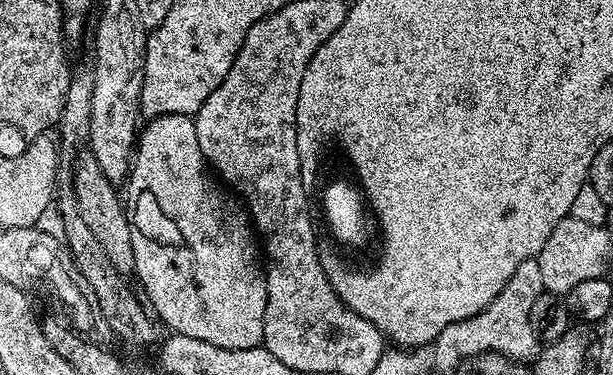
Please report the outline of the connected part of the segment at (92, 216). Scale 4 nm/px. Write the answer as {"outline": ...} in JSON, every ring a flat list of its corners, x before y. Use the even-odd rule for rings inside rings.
{"outline":[[82,151,77,156,79,157,74,171,72,188,76,207,80,211,80,219,84,219,84,224,87,225,88,231,92,231,96,243,100,243,100,247,104,247,104,255,108,257,115,271,119,275,133,274,134,256,132,255,132,235,130,234,130,218,127,206,124,204,119,190,97,166,92,153]]}

